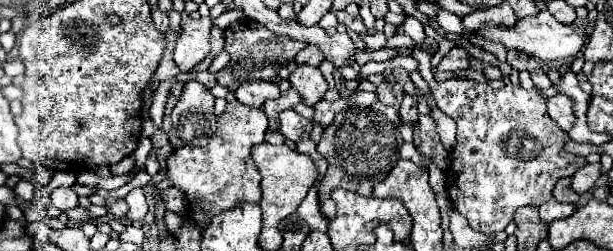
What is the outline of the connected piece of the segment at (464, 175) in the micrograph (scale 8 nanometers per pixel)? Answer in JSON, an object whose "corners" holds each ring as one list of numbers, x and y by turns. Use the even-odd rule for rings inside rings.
{"corners":[[408,16,403,27,405,34,416,43,412,57,418,61,420,75,430,85,438,109,458,125,456,145,450,151,448,197,474,231,484,235,504,231,514,219,516,209,546,203,558,179,572,177,578,167,586,165,584,157,564,151,564,143,570,137,550,119,546,97,542,97,536,87,526,91,520,85,508,83,502,89,492,89,486,83,468,79,438,83,431,69,432,55,419,49,426,37,423,24]]}

